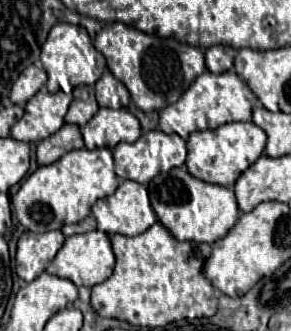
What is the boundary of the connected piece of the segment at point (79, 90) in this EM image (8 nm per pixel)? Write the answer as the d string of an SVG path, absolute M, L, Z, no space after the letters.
M76 86L74 100L72 100L64 120L68 124L84 126L96 112L98 112L98 102L94 96L94 86Z

